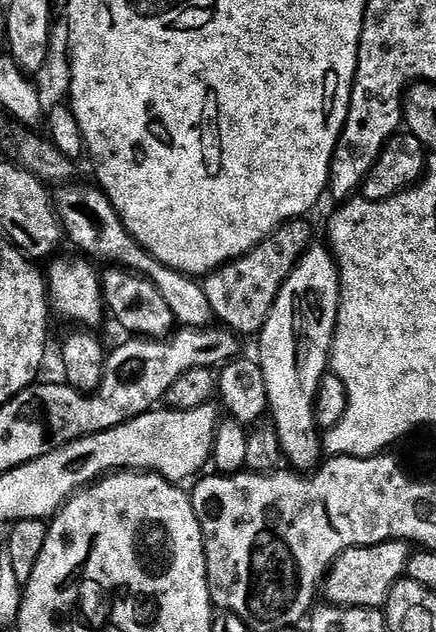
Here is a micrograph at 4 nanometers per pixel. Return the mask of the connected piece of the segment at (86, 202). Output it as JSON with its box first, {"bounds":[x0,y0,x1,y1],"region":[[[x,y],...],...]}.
{"bounds":[51,183,214,328],"region":[[[77,183],[58,185],[51,194],[66,239],[70,239],[84,251],[84,255],[92,259],[99,258],[107,261],[107,264],[114,264],[148,277],[161,292],[178,325],[187,328],[208,327],[214,319],[214,314],[204,287],[194,277],[163,265],[150,252],[139,246],[137,239],[123,226],[118,212],[111,206],[110,200],[100,187]]]}

